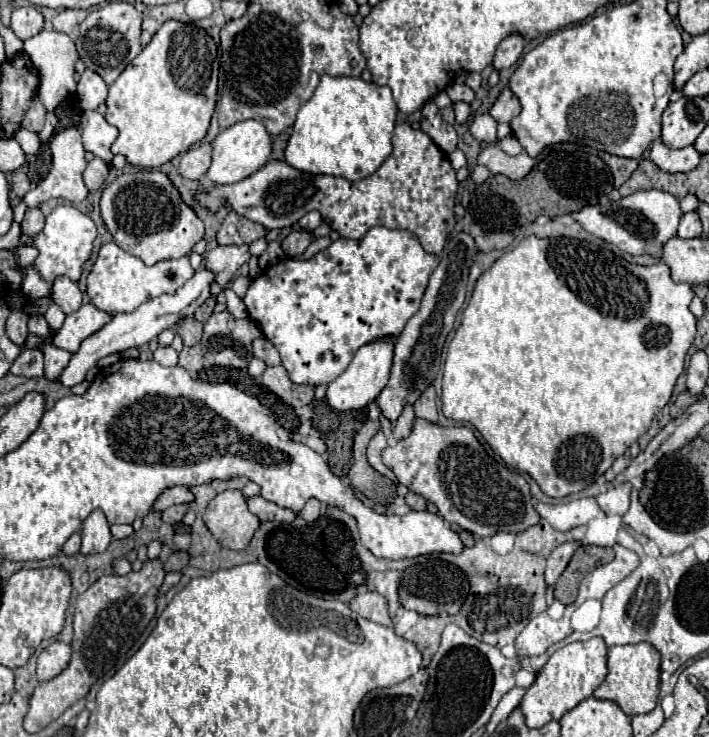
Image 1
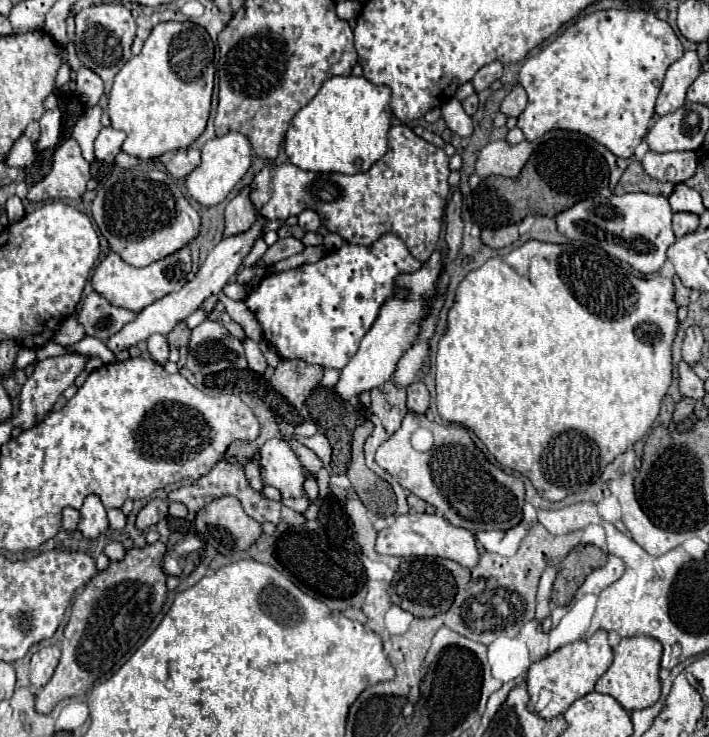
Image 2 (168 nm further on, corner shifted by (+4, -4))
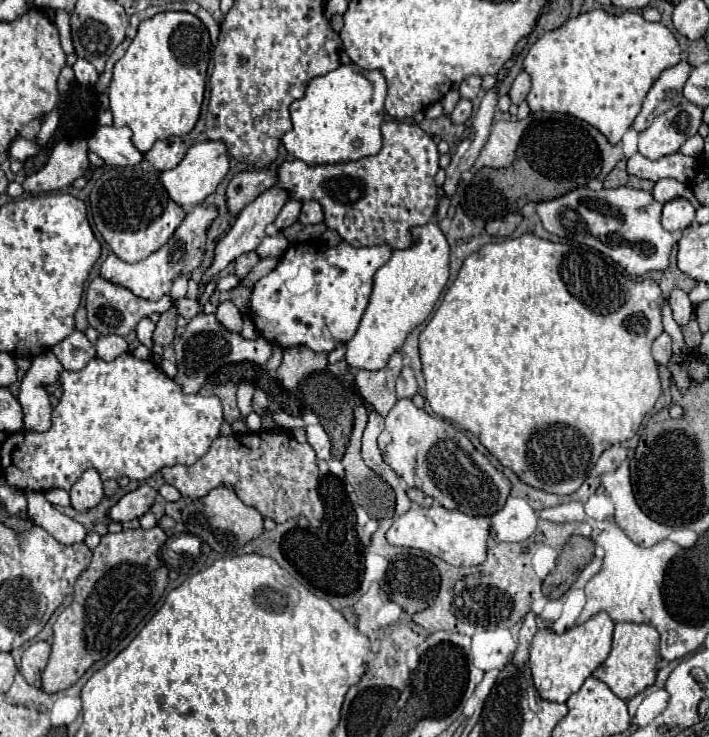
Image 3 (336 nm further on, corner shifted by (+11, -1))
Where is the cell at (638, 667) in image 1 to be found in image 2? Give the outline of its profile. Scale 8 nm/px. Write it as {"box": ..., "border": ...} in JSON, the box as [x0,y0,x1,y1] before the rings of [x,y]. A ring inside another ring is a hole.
{"box":[596,635,662,711],"border":[[[634,635],[624,637],[614,647],[614,661],[608,667],[608,671],[598,679],[596,691],[612,695],[624,709],[636,711],[650,707],[660,697],[660,657],[662,657],[662,643],[648,635]]]}

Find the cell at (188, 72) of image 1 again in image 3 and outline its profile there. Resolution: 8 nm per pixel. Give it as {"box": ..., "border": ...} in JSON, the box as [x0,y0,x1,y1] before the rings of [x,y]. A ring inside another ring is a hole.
{"box":[107,12,211,154],"border":[[[163,12],[139,24],[139,32],[133,38],[129,50],[125,52],[121,60],[115,62],[113,78],[107,90],[111,112],[113,112],[113,124],[131,128],[133,132],[131,142],[139,152],[145,154],[157,140],[185,136],[193,130],[201,112],[209,58],[211,58],[209,32],[203,26],[203,22],[189,12]]]}

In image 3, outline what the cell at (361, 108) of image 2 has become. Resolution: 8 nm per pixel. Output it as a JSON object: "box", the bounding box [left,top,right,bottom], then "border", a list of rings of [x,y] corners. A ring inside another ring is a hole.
{"box":[283,64,387,166],"border":[[[347,64],[339,66],[337,70],[313,78],[307,84],[307,90],[301,100],[295,100],[289,110],[291,110],[291,122],[293,130],[289,130],[283,136],[285,150],[293,154],[297,160],[303,160],[309,166],[321,166],[321,164],[341,164],[341,162],[351,162],[359,160],[365,156],[373,156],[381,150],[381,124],[385,116],[385,102],[387,96],[387,84],[385,78],[379,70],[363,70],[357,64]]]}

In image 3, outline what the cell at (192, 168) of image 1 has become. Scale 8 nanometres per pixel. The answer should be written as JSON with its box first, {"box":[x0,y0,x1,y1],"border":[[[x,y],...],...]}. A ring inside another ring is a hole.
{"box":[145,140,187,170],"border":[[[159,140],[149,152],[145,152],[145,158],[157,168],[157,170],[171,170],[175,168],[187,152],[187,146],[183,142],[169,142]]]}

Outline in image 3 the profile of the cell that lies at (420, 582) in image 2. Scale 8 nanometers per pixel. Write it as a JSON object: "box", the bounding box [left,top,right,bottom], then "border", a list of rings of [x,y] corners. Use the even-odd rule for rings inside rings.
{"box":[383,552,439,614],"border":[[[413,552],[397,554],[385,576],[383,590],[397,602],[407,614],[421,612],[429,608],[439,594],[439,572],[433,562],[425,556],[415,556],[415,562],[409,560]]]}

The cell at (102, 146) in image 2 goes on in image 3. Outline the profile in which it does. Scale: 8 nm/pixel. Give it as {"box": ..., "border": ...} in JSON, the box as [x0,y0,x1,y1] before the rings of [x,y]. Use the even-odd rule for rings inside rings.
{"box":[87,126,143,166],"border":[[[99,126],[87,144],[109,166],[135,166],[143,160],[143,154],[131,144],[131,130],[127,126]]]}

